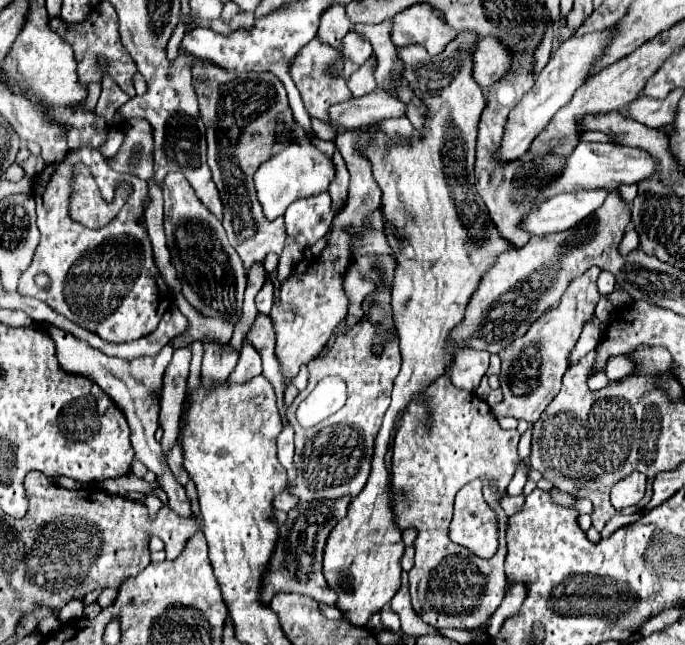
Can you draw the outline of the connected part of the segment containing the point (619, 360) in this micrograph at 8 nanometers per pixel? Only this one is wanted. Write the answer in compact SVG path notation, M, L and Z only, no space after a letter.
M613 357L607 361L607 367L605 367L605 373L611 383L617 383L633 375L633 371L635 371L635 363L629 357Z

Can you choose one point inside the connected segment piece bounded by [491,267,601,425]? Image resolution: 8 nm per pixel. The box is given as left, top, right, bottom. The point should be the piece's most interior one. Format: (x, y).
(532, 368)

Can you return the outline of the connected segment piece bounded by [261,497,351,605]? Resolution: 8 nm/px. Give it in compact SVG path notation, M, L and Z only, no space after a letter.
M339 497L333 501L311 501L311 503L299 503L297 507L287 511L287 523L281 525L281 533L277 537L277 549L273 551L273 561L269 563L269 573L261 577L261 603L267 605L269 599L275 593L301 593L307 597L313 597L315 601L323 601L327 605L333 605L337 595L333 589L327 587L327 581L323 577L321 561L323 561L323 549L325 541L329 537L329 531L337 521L341 521L347 515L347 505L351 503L351 497Z

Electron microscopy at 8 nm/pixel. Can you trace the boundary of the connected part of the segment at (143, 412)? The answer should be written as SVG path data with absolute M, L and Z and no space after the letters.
M39 323L37 325L41 331L49 333L49 337L53 337L55 349L57 349L57 361L59 367L65 369L67 373L79 373L83 377L89 377L93 383L97 383L111 399L113 403L125 413L127 423L131 427L131 443L135 449L135 457L157 475L157 483L159 487L167 493L169 501L167 505L181 517L189 517L191 515L191 505L187 501L185 489L175 481L173 473L169 471L165 459L163 459L163 451L161 445L155 441L155 431L159 427L159 401L153 395L153 389L157 385L161 385L163 379L163 371L171 361L173 355L173 347L165 345L161 349L159 355L155 357L137 357L137 359L119 359L119 357L109 357L99 349L93 349L89 343L79 341L77 337L73 337L71 333L51 325L51 323Z

